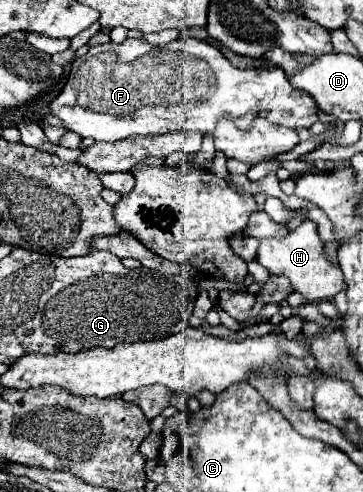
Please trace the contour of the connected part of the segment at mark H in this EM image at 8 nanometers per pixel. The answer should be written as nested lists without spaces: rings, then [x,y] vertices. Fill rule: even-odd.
[[[304,220],[300,226],[290,230],[286,238],[268,238],[260,240],[256,260],[270,270],[272,276],[288,276],[294,290],[300,292],[308,302],[332,300],[340,290],[346,290],[346,282],[342,278],[342,270],[338,264],[330,262],[324,254],[324,242],[318,236],[318,226],[312,220]]]

